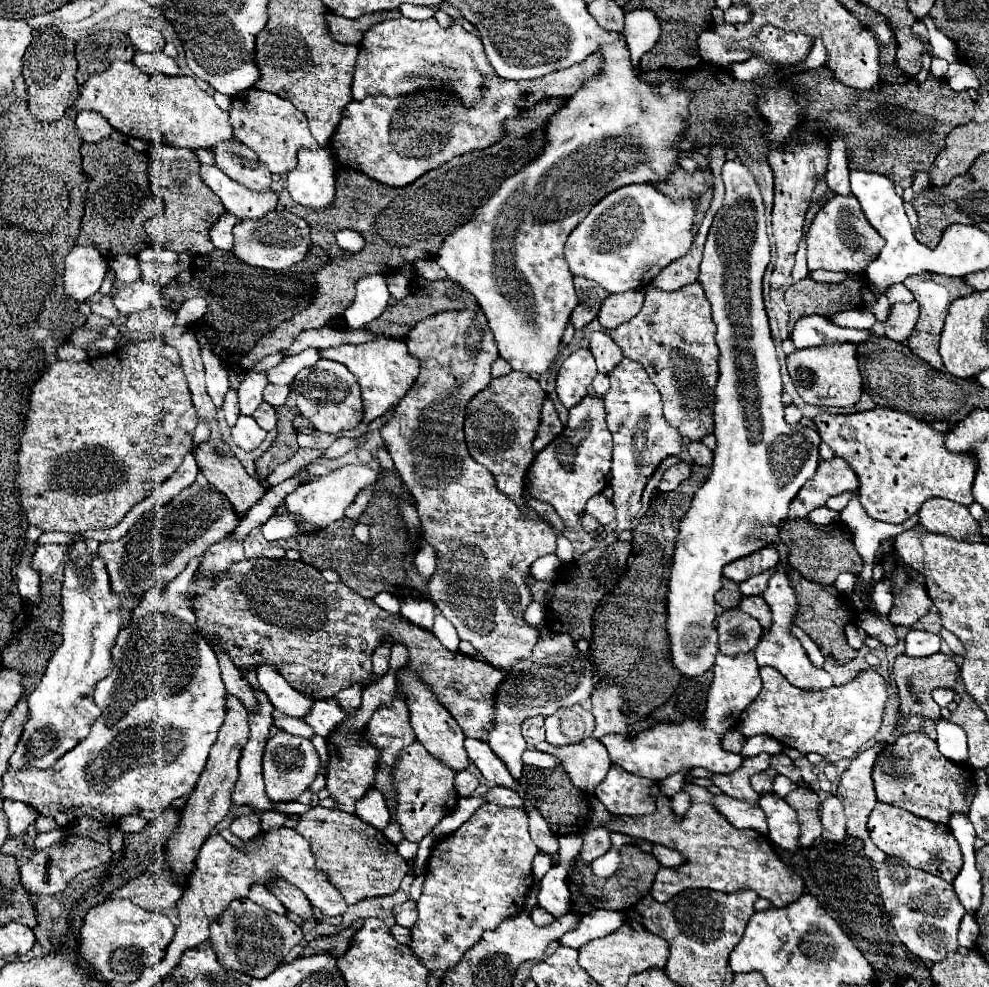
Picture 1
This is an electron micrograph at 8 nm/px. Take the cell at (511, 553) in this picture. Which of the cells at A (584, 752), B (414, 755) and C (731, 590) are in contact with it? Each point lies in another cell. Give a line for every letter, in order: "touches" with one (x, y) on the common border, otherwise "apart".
A: apart
B: apart
C: apart

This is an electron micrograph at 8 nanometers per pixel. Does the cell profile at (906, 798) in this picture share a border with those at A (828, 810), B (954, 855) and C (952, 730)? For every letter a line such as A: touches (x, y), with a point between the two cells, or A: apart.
A: apart
B: touches (912, 812)
C: touches (948, 758)

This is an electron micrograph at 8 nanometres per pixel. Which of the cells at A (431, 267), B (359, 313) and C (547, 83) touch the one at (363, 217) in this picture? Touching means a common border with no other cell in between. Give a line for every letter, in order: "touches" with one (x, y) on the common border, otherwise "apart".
A: touches (423, 259)
B: touches (355, 288)
C: touches (455, 156)

